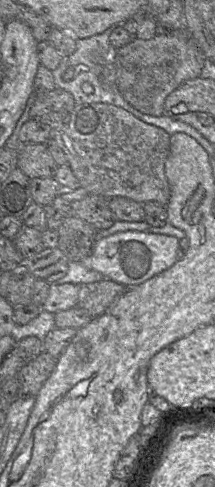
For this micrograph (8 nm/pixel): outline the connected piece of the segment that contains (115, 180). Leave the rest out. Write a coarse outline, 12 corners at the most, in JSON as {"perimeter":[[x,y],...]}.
{"perimeter":[[106,103],[52,132],[88,194],[166,206],[170,135]]}

